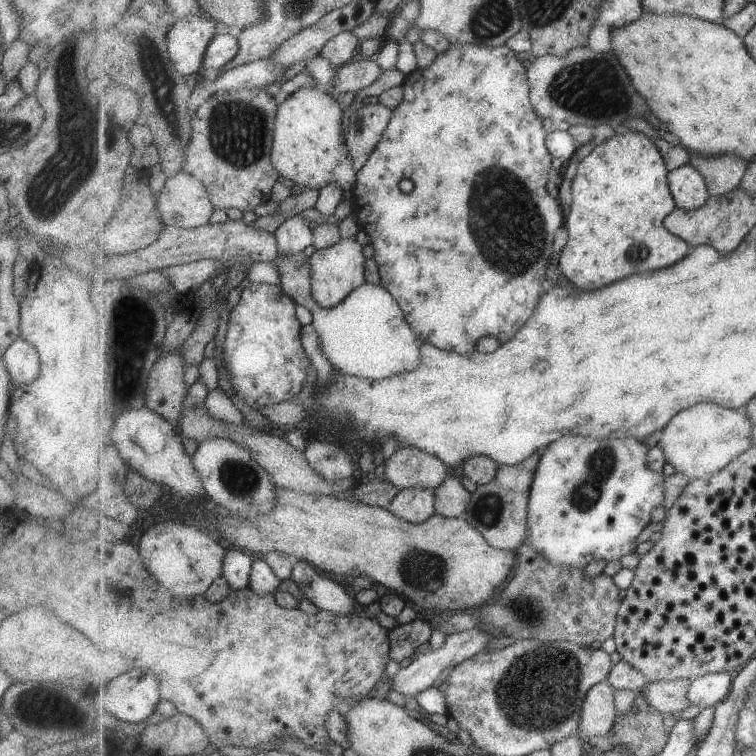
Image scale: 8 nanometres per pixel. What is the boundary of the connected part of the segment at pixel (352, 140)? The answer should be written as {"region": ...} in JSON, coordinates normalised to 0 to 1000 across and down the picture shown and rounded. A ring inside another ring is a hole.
{"region":[[[503,135],[479,138],[474,146],[460,151],[458,188],[470,225],[478,225],[499,190],[504,188],[519,151],[520,146]]]}

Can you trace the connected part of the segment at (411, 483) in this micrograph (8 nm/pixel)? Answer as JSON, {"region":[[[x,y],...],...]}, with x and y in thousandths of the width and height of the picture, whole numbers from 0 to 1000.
{"region":[[[524,593],[509,610],[508,630],[529,647],[566,646],[578,648],[595,631],[594,619],[578,603],[552,593]]]}

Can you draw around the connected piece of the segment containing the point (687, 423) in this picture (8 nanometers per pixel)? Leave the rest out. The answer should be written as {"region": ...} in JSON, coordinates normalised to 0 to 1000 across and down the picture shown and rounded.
{"region":[[[925,533],[899,545],[878,566],[870,589],[877,593],[884,614],[889,614],[896,626],[915,635],[934,632],[959,622],[975,603],[996,593],[996,566],[999,561],[988,550],[988,542],[959,540],[946,533]]]}

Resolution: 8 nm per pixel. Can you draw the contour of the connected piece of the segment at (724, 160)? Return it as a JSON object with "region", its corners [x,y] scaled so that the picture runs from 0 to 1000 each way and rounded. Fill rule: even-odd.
{"region":[[[911,196],[906,198],[911,201],[911,216],[935,234],[940,254],[950,258],[964,255],[972,246],[978,246],[992,216],[970,201],[954,202],[948,209],[933,209],[922,201],[914,201]]]}

